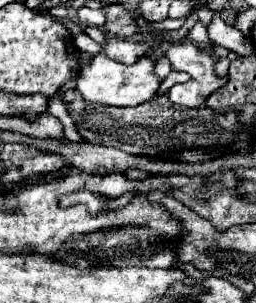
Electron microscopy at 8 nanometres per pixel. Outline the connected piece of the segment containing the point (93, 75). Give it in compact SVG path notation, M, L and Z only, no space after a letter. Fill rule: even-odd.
M97 54L87 66L83 66L81 78L77 80L77 88L83 94L83 98L87 98L87 102L127 108L127 106L139 106L143 102L157 98L161 82L163 80L155 74L155 60L151 60L149 56L141 56L135 64L127 66L127 64L109 60L105 54Z

